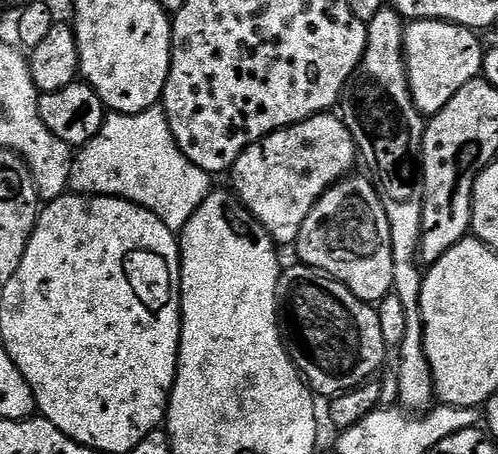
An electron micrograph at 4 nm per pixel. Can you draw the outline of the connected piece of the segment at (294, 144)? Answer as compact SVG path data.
M333 112L317 113L315 117L304 119L286 129L278 129L275 133L268 134L263 141L249 145L234 164L233 188L236 190L238 200L273 235L279 246L293 246L297 242L300 227L304 219L308 219L315 203L326 194L326 190L338 184L353 170L350 168L354 165L354 157L356 161L354 136L350 134L350 128L346 126L345 120L341 116L334 116Z

